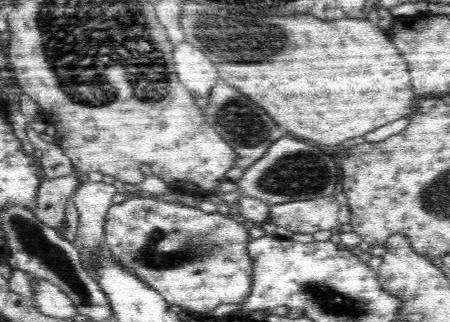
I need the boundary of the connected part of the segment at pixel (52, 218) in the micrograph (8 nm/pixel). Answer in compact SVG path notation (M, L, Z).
M76 171L66 177L46 178L40 183L34 214L48 227L49 232L55 232L55 229L64 225L67 201L78 186L80 185Z

